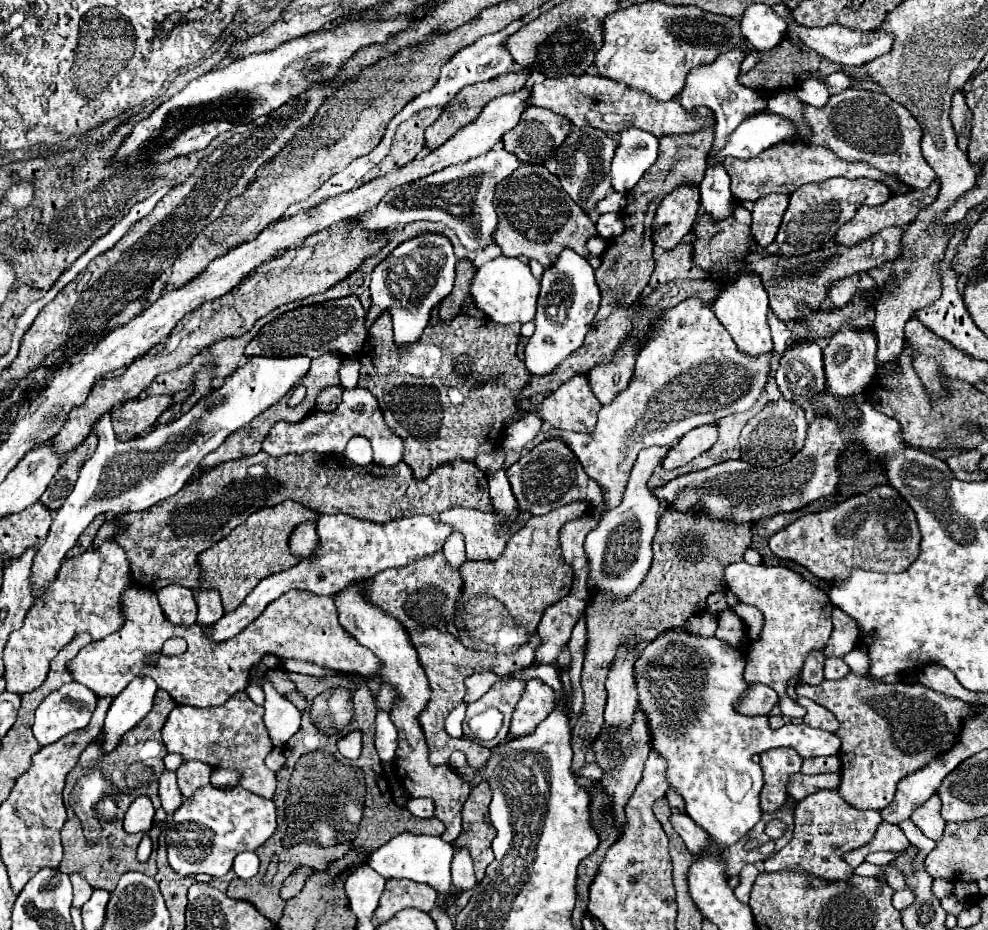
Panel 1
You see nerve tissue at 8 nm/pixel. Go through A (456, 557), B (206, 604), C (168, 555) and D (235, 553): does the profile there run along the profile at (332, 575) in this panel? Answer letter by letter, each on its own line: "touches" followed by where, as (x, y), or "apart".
A: touches (446, 540)
B: touches (218, 620)
C: touches (382, 522)
D: touches (259, 582)

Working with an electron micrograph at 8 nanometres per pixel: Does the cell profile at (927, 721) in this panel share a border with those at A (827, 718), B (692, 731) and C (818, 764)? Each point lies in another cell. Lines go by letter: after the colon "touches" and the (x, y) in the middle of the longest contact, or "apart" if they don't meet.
A: touches (824, 707)
B: touches (839, 740)
C: touches (840, 762)

